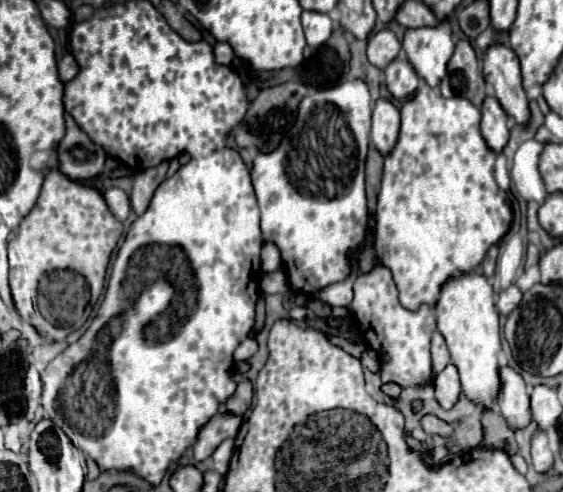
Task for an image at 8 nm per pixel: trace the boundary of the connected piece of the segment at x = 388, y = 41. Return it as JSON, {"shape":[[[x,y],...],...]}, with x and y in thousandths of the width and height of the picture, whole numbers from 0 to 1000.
{"shape":[[[679,59],[654,79],[654,124],[671,140],[686,140],[707,116],[710,100],[714,91],[703,71],[693,59]]]}

